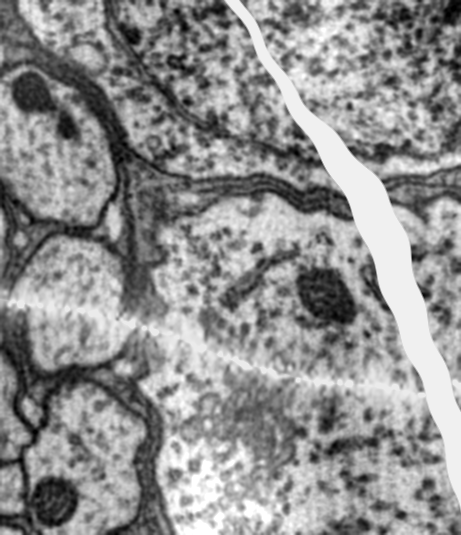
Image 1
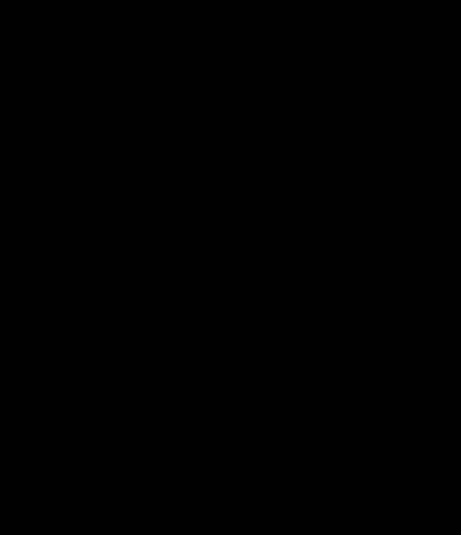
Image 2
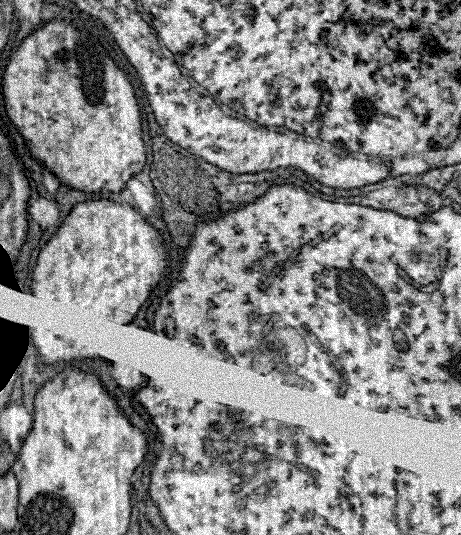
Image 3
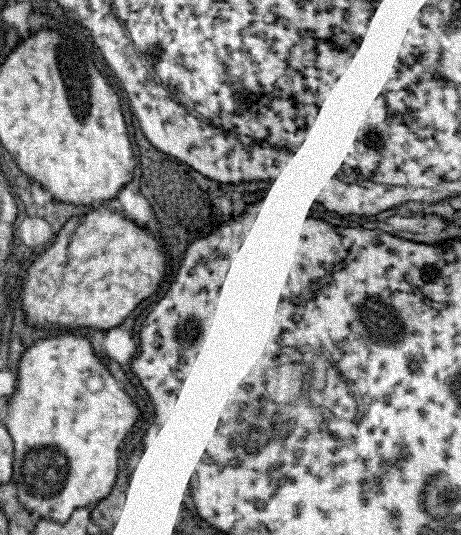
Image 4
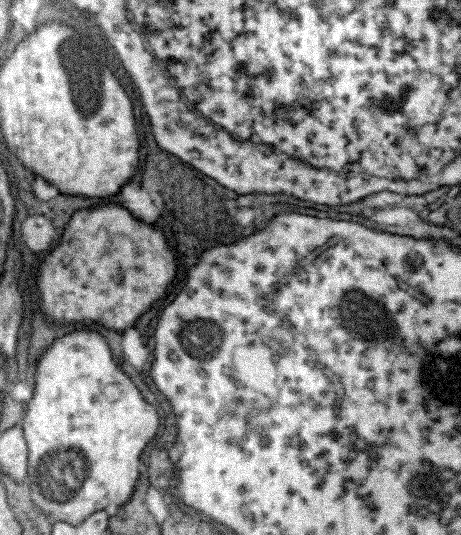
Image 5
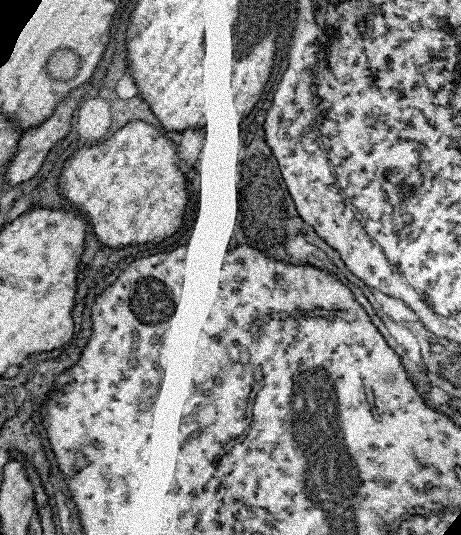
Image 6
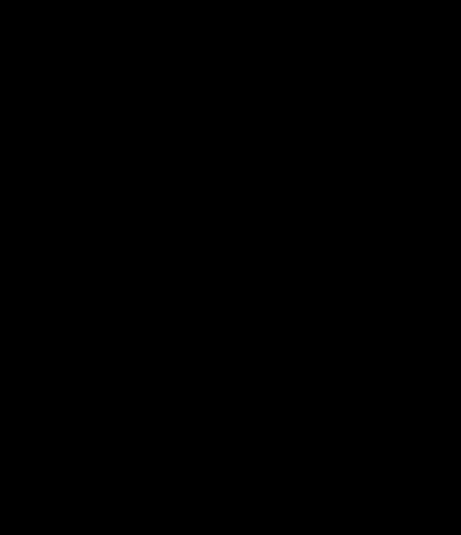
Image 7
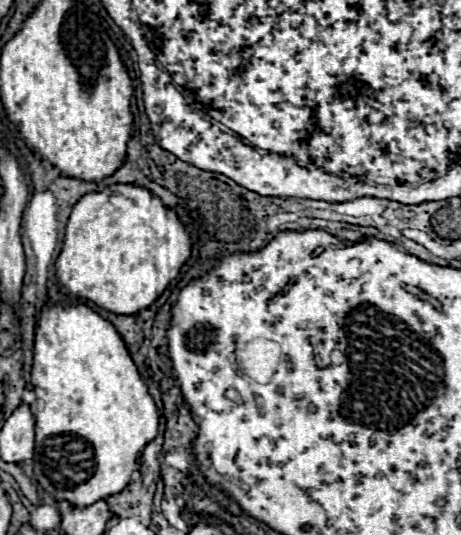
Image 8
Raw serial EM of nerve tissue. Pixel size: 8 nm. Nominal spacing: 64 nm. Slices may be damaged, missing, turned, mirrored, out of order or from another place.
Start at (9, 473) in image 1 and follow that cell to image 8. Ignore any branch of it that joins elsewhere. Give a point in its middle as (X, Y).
(17, 441)

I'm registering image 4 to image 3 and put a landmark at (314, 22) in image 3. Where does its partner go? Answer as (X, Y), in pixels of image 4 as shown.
(287, 40)

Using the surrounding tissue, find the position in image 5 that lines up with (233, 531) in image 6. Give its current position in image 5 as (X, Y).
(394, 473)

